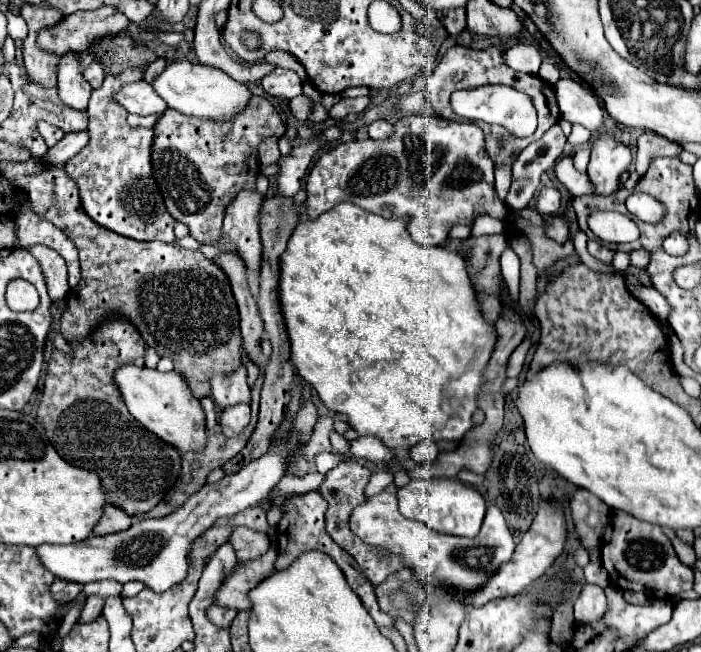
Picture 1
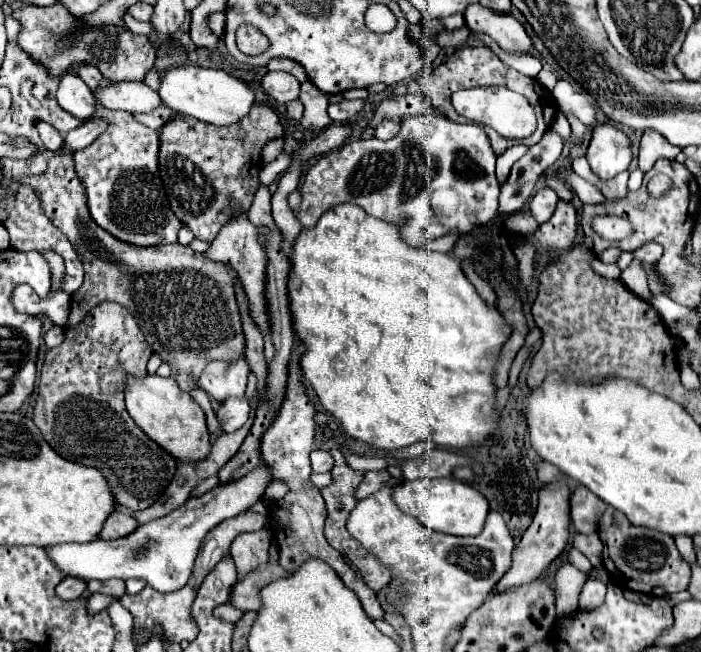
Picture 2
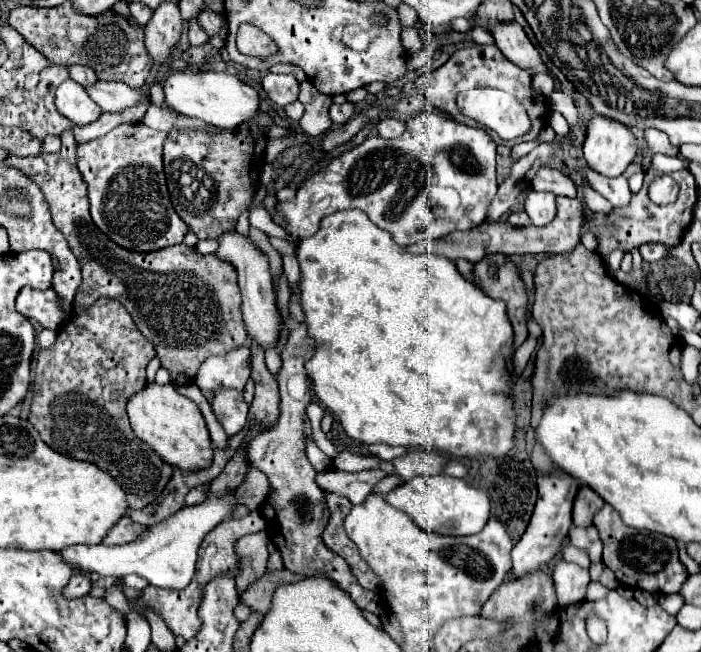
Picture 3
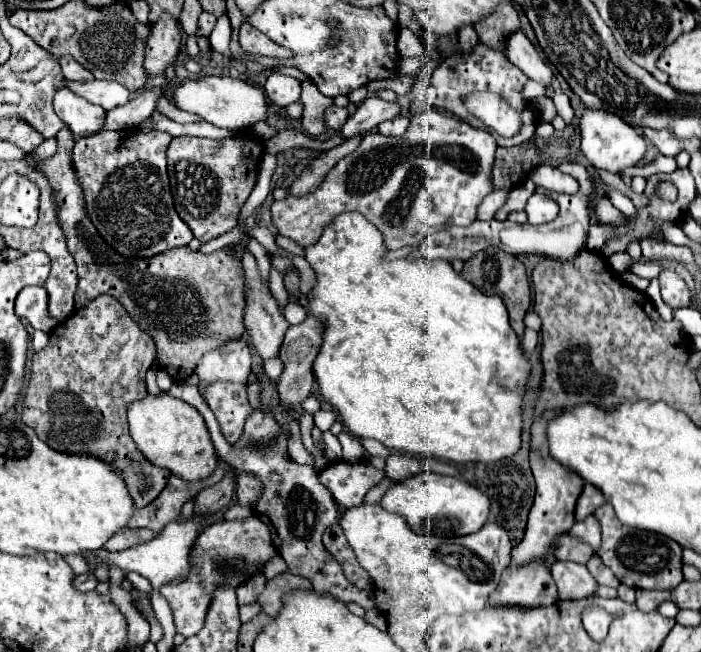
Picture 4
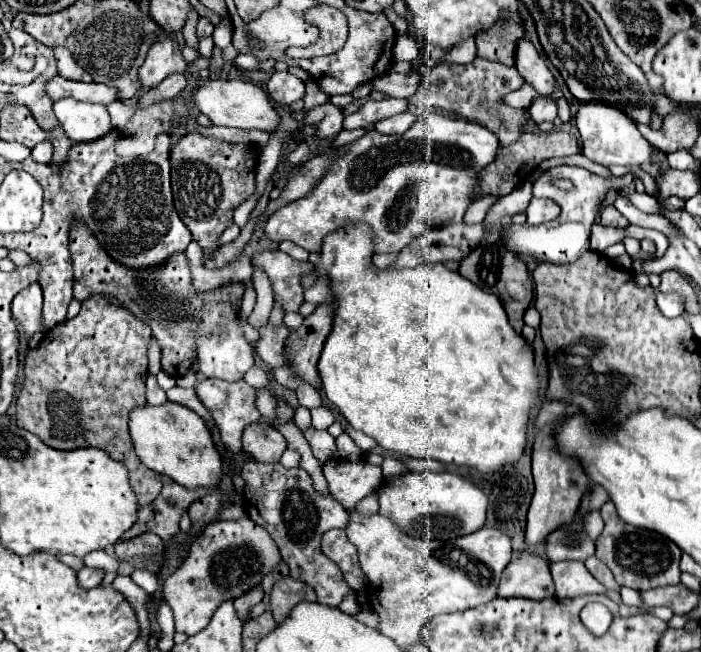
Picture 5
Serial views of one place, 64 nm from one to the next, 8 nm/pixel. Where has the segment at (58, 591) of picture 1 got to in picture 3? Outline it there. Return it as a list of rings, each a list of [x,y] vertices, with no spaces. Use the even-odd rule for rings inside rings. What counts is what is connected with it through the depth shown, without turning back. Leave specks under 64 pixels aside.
[[[74,572],[68,586],[64,588],[64,596],[66,598],[80,598],[84,594],[88,594],[92,588],[92,580],[88,574],[80,574],[80,572]]]

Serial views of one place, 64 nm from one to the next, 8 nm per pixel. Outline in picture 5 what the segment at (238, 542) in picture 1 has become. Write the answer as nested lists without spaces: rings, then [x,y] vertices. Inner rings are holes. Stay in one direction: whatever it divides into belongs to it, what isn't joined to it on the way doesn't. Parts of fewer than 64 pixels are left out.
[[[254,588],[252,592],[244,594],[240,600],[236,600],[236,602],[234,602],[236,614],[238,614],[238,618],[240,618],[242,622],[246,622],[246,620],[248,620],[248,614],[250,614],[252,606],[256,606],[256,604],[262,600],[262,596],[264,596],[262,588]]]

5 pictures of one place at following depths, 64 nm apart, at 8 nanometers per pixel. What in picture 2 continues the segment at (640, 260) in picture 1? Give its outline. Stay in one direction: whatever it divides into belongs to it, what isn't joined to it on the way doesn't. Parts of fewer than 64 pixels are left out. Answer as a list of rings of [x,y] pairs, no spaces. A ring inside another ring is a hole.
[[[652,242],[652,244],[648,244],[648,246],[638,248],[638,250],[634,252],[634,256],[640,258],[644,264],[656,264],[656,262],[660,260],[660,256],[662,256],[662,246]]]

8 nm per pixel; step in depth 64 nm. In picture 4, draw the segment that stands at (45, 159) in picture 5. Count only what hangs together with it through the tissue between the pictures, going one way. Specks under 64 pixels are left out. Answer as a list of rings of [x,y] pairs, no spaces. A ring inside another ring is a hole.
[[[46,138],[30,156],[36,158],[36,160],[46,160],[46,158],[50,158],[54,154],[56,154],[56,140],[54,138]]]

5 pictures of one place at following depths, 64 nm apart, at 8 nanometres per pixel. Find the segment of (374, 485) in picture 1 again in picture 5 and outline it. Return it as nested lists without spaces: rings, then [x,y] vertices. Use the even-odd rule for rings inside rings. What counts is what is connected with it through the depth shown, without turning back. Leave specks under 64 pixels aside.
[[[332,458],[322,466],[322,470],[328,480],[330,494],[346,510],[352,510],[358,500],[374,492],[382,480],[380,466],[374,466],[366,460],[348,462]]]

